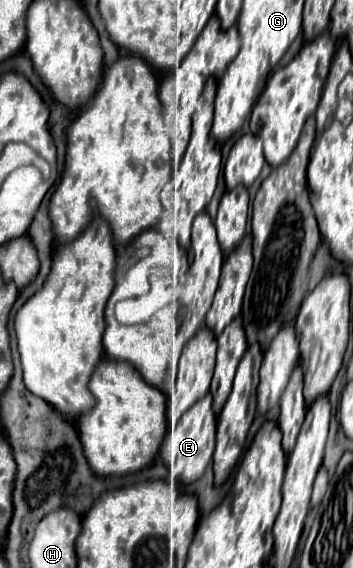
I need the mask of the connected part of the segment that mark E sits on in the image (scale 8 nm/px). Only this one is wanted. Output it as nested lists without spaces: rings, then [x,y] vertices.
[[[207,393],[179,419],[179,423],[175,427],[171,427],[165,433],[159,455],[165,461],[169,475],[173,473],[183,483],[193,483],[203,475],[207,463],[211,461],[213,449],[215,449],[215,423],[217,421],[215,421],[215,413],[213,413],[213,397],[211,397],[211,393]]]

